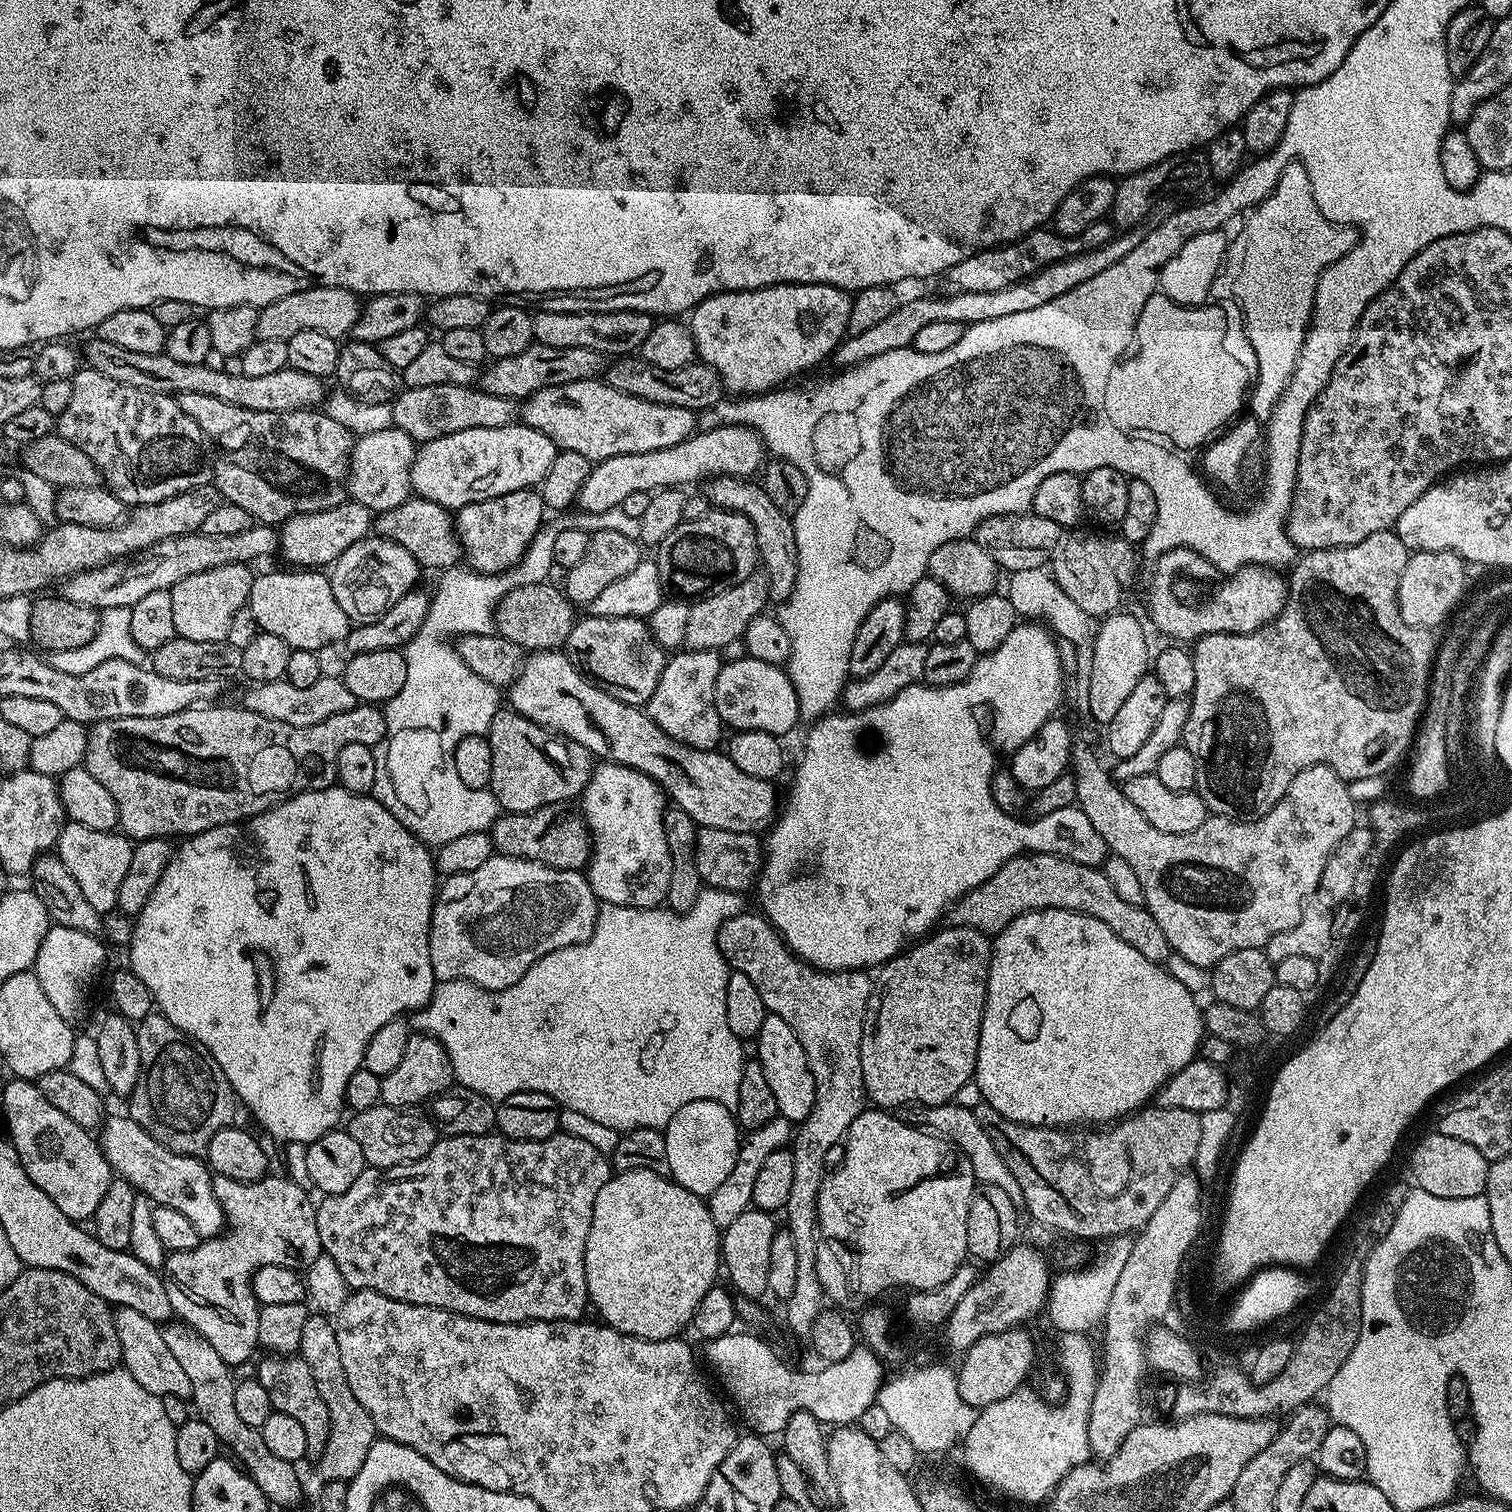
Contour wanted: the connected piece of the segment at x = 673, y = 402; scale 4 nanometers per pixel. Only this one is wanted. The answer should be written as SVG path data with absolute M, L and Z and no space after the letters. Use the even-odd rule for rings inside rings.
M636 354L613 359L606 368L606 383L622 394L630 394L646 402L658 402L662 406L682 406L697 414L703 413L703 408L715 409L726 396L719 374L706 363L682 366L682 370L658 370L658 366L650 366L650 362Z

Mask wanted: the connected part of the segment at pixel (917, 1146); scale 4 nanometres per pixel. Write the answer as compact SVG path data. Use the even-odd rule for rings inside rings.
M888 1110L860 1112L848 1127L843 1148L840 1165L825 1175L818 1190L816 1269L825 1297L841 1309L860 1310L880 1298L887 1288L942 1287L968 1256L966 1214L978 1181L964 1153L944 1137L899 1120Z

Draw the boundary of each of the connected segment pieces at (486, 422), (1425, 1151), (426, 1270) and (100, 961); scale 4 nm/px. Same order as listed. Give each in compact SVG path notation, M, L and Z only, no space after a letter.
M418 386L397 391L396 399L391 401L392 422L395 428L410 434L417 442L442 438L446 434L458 434L458 430L475 428L501 428L513 423L518 416L517 401L510 398L498 398L498 394L486 394L479 386Z
M1435 1130L1429 1132L1429 1136L1422 1137L1412 1148L1412 1176L1416 1179L1415 1187L1426 1194L1435 1194L1438 1198L1474 1198L1475 1196L1485 1195L1488 1187L1488 1166L1490 1161L1479 1150L1474 1150L1474 1146L1470 1146L1470 1142L1458 1142L1458 1138L1446 1138L1446 1134Z
M489 1134L487 1136L444 1136L437 1139L436 1144L430 1150L430 1154L426 1154L421 1160L415 1160L413 1164L399 1164L393 1168L369 1168L365 1167L362 1174L358 1174L358 1179L350 1186L350 1190L346 1190L342 1194L334 1194L333 1196L324 1196L319 1203L316 1204L316 1225L318 1226L318 1238L323 1255L334 1258L334 1262L338 1262L338 1270L342 1270L342 1278L346 1278L349 1289L359 1290L361 1288L369 1288L378 1294L386 1294L386 1298L394 1298L398 1302L410 1302L418 1306L434 1306L442 1310L450 1310L457 1312L463 1316L469 1316L475 1320L489 1320L495 1324L527 1324L534 1320L574 1320L579 1321L580 1316L584 1312L584 1307L589 1307L588 1287L586 1286L586 1270L584 1269L584 1251L586 1250L586 1238L590 1234L590 1226L594 1218L594 1198L598 1198L598 1190L602 1190L602 1186L606 1186L610 1175L610 1160L607 1155L598 1150L594 1150L594 1146L590 1146L590 1142L582 1142L582 1138L574 1138L573 1136L565 1136L557 1134L546 1138L545 1140L511 1140L509 1136L499 1134Z
M52 926L46 938L42 938L42 946L38 946L38 958L34 965L36 977L38 982L42 982L42 990L46 998L50 998L54 1010L58 1010L58 1014L66 1021L76 1022L83 1014L88 1004L88 995L104 968L105 945L96 939L90 932Z

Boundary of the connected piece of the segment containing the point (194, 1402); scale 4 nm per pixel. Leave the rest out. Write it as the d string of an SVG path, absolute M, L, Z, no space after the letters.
M165 1323L161 1327L160 1333L162 1342L166 1342L166 1346L170 1346L170 1354L174 1354L178 1366L182 1366L182 1370L186 1370L186 1378L190 1378L190 1390L192 1391L190 1404L198 1419L206 1422L206 1426L210 1426L210 1430L214 1430L214 1434L221 1444L230 1446L231 1450L234 1450L240 1467L255 1482L258 1490L262 1490L262 1494L268 1499L269 1504L280 1509L298 1503L300 1500L300 1476L296 1473L297 1465L277 1458L266 1447L260 1429L246 1426L246 1422L242 1422L242 1417L234 1407L234 1390L237 1381L232 1380L233 1369L222 1358L222 1354L218 1354L218 1350L214 1350L214 1346L210 1346L210 1342L206 1342L206 1338L202 1338L196 1331L183 1323Z

